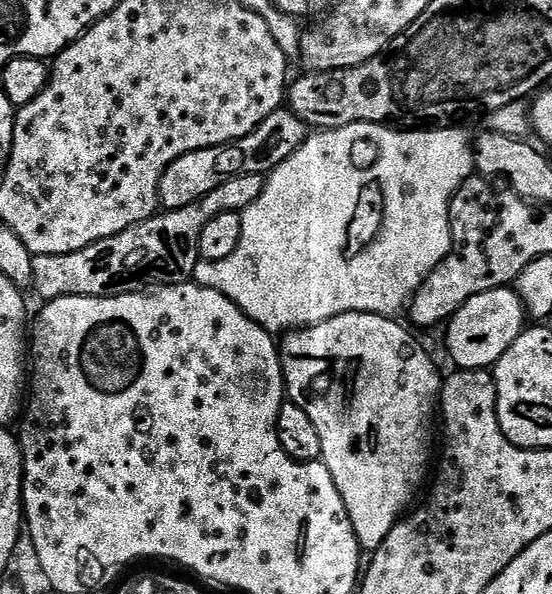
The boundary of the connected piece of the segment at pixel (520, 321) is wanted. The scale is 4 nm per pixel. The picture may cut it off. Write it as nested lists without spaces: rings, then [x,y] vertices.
[[[512,286],[487,289],[487,293],[471,297],[447,320],[444,328],[445,347],[453,358],[452,366],[462,371],[484,371],[496,367],[499,357],[515,345],[526,327],[525,306]]]

